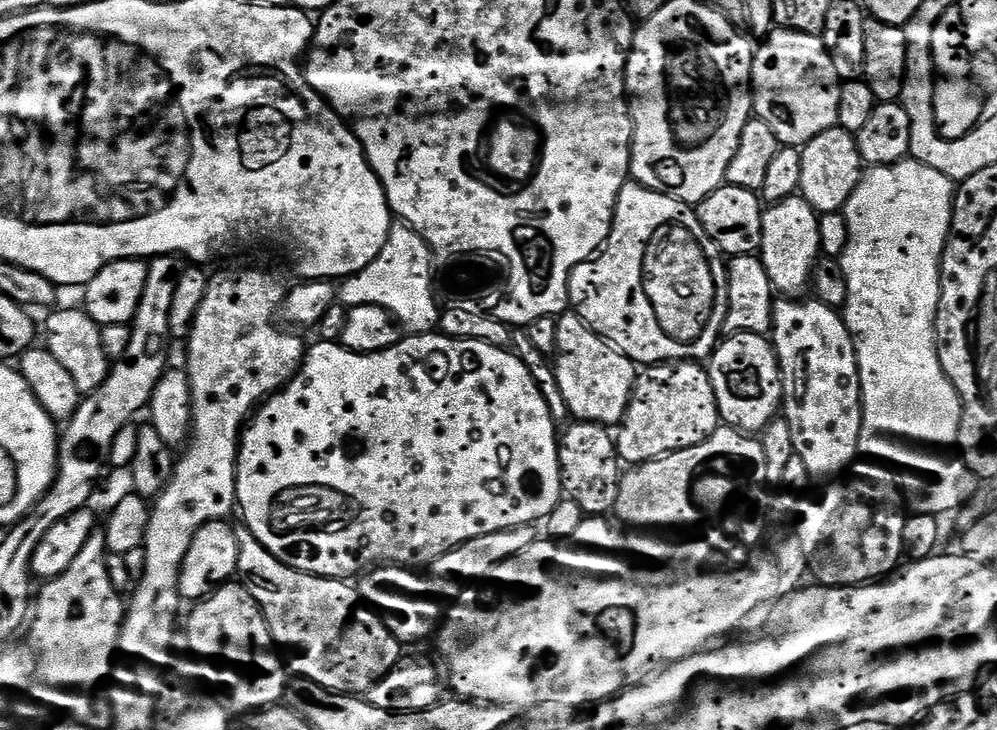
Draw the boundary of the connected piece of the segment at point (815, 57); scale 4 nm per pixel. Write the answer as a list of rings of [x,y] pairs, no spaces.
[[[777,27],[761,44],[764,45],[755,49],[752,58],[752,106],[755,115],[774,130],[781,145],[800,148],[818,138],[818,134],[837,127],[842,81],[823,39]]]

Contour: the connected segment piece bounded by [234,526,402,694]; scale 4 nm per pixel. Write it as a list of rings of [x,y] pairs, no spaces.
[[[240,526],[240,529],[234,532],[234,551],[239,579],[258,602],[273,641],[281,649],[289,648],[292,651],[290,668],[291,671],[292,668],[296,671],[297,677],[313,680],[335,692],[364,694],[400,663],[402,659],[400,641],[394,638],[387,623],[371,607],[362,603],[359,591],[353,585],[351,588],[351,583],[315,576],[286,566],[281,560],[274,558],[274,554],[270,554],[266,546],[258,542],[258,538],[254,538],[254,534],[247,526]]]

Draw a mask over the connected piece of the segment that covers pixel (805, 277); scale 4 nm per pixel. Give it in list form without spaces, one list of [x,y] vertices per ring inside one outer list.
[[[797,194],[779,200],[777,204],[768,204],[763,209],[762,242],[758,253],[766,266],[773,289],[780,294],[800,294],[809,287],[812,270],[821,259],[822,251],[819,238],[820,216],[815,208]]]

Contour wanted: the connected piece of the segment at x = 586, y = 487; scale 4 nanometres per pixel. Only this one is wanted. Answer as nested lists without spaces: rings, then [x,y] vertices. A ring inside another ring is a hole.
[[[576,420],[568,426],[558,436],[560,487],[563,495],[578,502],[578,506],[582,506],[588,516],[607,517],[615,509],[622,475],[622,461],[616,452],[615,435],[605,425],[589,420]]]

